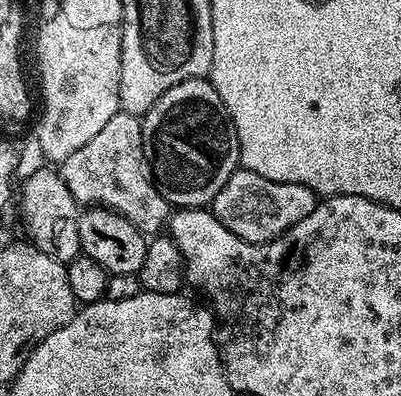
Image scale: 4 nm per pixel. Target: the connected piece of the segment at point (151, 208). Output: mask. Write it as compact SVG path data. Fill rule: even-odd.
M121 112L110 116L110 121L78 152L70 152L58 169L66 188L70 188L70 196L81 207L104 206L113 210L126 216L145 236L159 235L167 227L170 207L148 166L144 128L137 115Z

